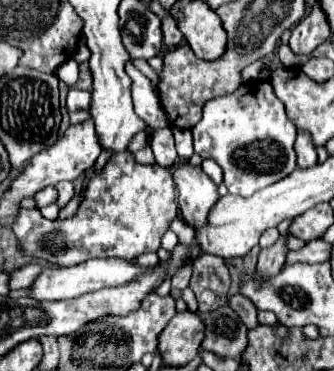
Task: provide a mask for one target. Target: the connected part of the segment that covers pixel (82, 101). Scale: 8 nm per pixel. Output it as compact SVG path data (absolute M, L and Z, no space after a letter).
M78 88L68 90L68 98L66 98L68 112L78 112L78 110L90 112L90 104L92 104L90 92L84 92L84 90L78 90Z

